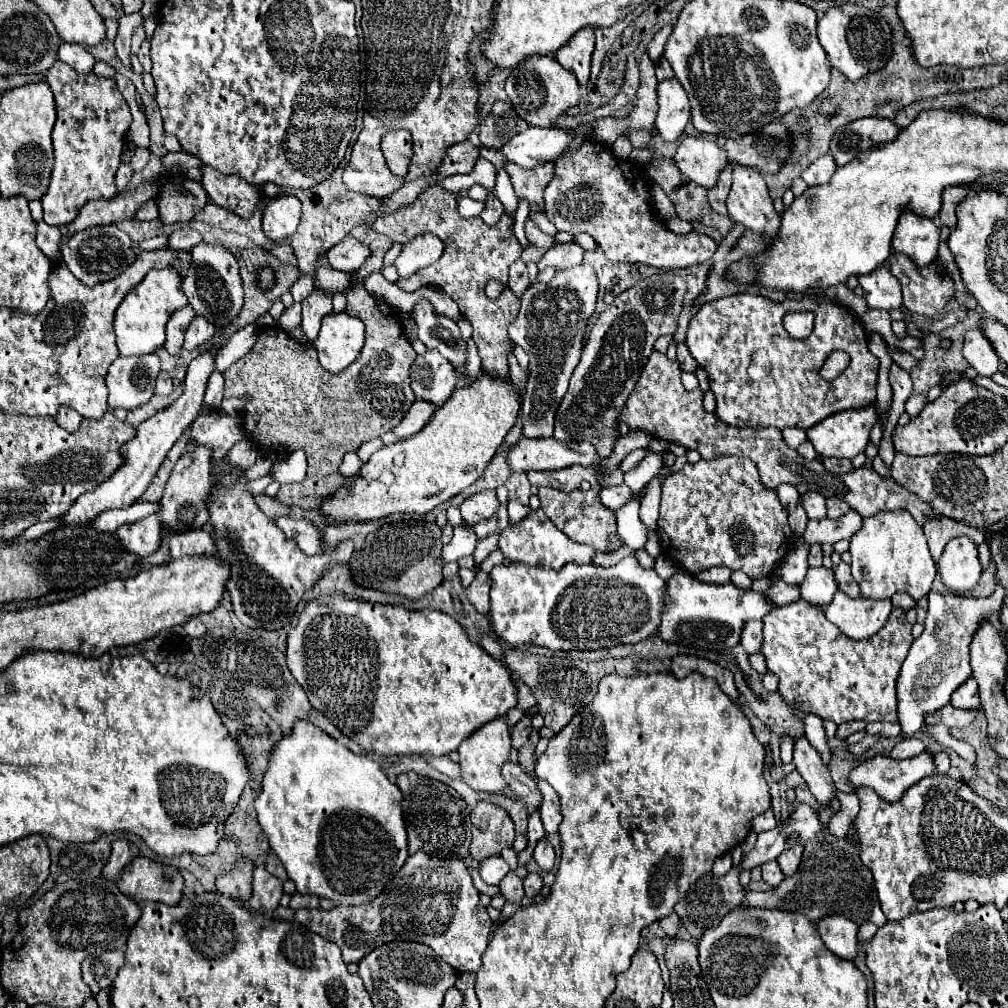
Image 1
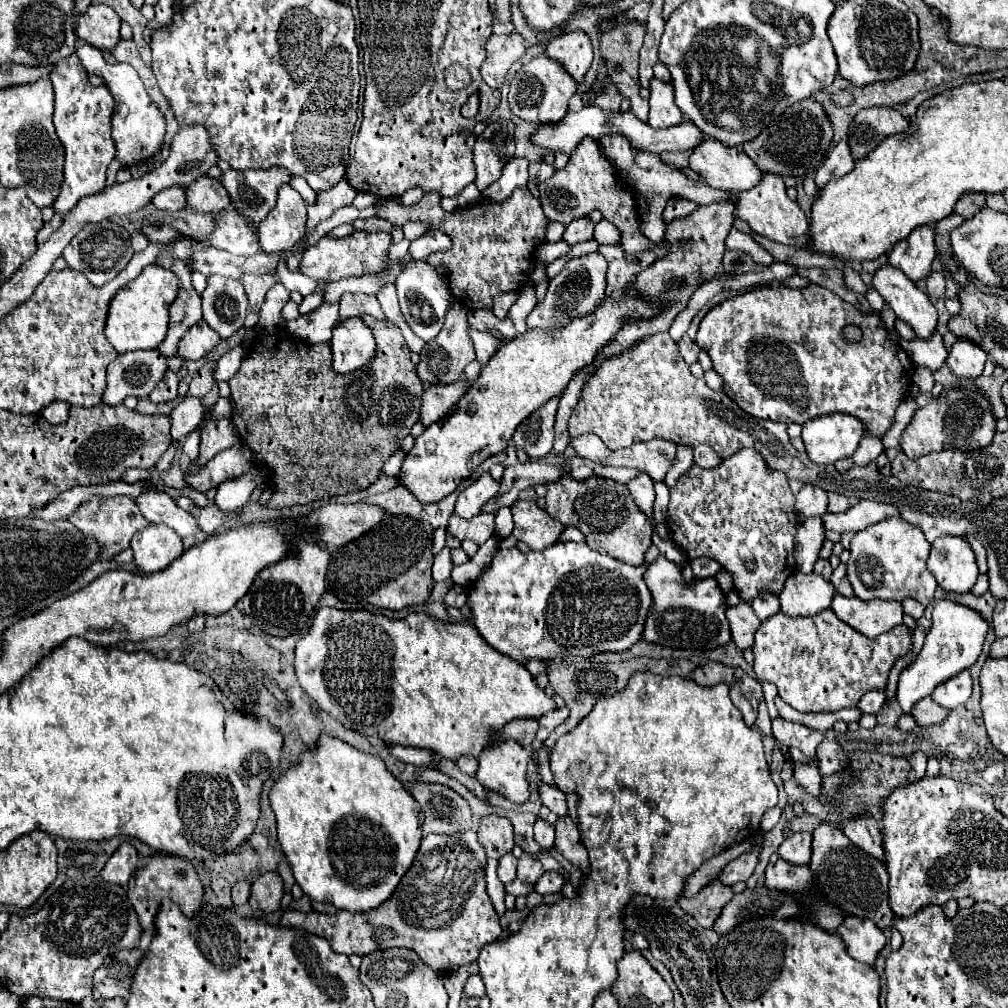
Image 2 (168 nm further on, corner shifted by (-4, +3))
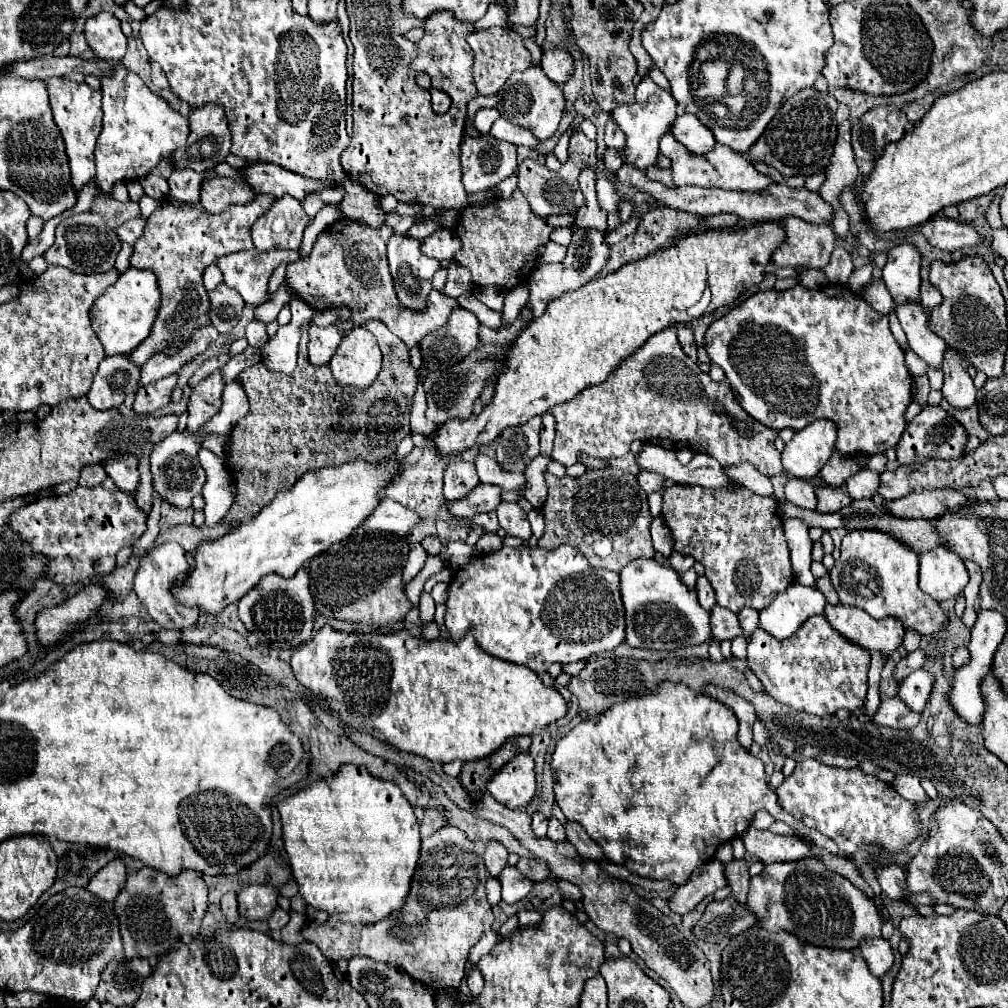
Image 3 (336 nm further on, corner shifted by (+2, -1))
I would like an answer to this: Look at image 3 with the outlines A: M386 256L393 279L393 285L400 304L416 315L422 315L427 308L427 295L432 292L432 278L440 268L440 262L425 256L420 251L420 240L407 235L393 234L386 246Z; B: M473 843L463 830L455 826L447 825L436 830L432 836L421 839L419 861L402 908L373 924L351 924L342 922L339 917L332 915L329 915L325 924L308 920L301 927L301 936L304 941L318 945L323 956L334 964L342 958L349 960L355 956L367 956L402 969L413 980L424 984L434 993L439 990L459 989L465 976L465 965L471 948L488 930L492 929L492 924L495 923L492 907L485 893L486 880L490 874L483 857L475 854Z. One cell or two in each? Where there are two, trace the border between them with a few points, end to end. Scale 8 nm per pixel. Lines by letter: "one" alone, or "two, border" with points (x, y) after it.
A: one
B: one

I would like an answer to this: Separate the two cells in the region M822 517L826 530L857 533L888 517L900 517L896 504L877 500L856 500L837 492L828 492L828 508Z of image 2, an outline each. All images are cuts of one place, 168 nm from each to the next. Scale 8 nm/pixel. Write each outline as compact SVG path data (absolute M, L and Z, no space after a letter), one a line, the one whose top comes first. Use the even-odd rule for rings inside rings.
M828 492L828 508L827 511L832 514L847 511L856 503L855 497L843 496L837 492Z
M858 499L845 512L837 514L826 512L822 517L822 525L828 531L857 533L888 517L900 517L896 504Z

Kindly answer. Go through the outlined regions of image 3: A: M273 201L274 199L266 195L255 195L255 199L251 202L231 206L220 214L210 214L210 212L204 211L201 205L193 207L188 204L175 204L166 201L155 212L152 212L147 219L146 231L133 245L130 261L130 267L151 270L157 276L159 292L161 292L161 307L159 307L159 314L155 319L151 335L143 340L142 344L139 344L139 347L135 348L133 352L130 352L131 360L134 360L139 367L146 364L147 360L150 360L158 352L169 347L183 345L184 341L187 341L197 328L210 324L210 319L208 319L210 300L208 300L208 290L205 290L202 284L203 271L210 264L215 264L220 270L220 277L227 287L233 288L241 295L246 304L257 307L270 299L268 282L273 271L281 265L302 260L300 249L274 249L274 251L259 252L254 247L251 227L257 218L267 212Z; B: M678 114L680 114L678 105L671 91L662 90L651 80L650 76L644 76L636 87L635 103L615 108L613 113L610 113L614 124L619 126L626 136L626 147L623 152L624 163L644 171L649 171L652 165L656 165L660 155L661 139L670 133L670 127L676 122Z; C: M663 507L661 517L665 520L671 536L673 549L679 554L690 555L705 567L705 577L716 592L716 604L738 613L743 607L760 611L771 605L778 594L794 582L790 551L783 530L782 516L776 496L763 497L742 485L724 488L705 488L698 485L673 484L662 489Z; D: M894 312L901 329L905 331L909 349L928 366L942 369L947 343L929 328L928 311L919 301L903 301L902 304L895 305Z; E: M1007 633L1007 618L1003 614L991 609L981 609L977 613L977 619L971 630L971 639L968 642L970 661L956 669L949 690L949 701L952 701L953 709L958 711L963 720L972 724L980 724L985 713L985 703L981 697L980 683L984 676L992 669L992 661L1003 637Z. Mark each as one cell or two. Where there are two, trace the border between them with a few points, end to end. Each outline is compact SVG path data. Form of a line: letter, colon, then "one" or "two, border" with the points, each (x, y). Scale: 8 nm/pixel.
A: two, border (254, 247), (222, 255), (214, 263)
B: one
C: one
D: one
E: one

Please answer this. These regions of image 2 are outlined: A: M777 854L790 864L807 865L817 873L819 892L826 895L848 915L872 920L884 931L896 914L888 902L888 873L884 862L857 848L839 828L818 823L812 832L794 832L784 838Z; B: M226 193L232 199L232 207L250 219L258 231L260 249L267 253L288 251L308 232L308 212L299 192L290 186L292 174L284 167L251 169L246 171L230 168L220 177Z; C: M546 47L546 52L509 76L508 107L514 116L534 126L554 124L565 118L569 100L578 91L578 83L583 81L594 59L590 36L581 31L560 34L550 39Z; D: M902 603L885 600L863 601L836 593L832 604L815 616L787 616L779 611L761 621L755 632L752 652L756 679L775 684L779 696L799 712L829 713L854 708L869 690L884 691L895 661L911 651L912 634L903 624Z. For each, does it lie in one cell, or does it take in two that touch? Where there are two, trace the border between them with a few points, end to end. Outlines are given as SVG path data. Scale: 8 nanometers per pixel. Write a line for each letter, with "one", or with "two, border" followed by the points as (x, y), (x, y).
A: two, border (812, 832), (811, 848), (809, 863)
B: two, border (287, 183), (277, 191), (274, 205), (258, 224), (257, 229)
C: two, border (544, 53), (555, 60), (578, 82)
D: two, border (830, 607), (840, 619), (869, 637), (875, 637), (893, 627), (900, 624), (903, 625)

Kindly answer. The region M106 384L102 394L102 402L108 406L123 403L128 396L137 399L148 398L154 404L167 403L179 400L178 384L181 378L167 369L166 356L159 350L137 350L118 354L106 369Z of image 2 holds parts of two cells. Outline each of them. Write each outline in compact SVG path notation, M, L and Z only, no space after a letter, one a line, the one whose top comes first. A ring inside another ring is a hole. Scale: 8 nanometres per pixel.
M159 350L118 354L107 366L102 402L108 406L116 406L128 396L148 398L166 371L166 356Z
M167 369L163 378L158 381L156 388L153 388L153 391L150 392L148 399L154 402L154 404L179 400L177 385L180 380L181 378L178 375Z

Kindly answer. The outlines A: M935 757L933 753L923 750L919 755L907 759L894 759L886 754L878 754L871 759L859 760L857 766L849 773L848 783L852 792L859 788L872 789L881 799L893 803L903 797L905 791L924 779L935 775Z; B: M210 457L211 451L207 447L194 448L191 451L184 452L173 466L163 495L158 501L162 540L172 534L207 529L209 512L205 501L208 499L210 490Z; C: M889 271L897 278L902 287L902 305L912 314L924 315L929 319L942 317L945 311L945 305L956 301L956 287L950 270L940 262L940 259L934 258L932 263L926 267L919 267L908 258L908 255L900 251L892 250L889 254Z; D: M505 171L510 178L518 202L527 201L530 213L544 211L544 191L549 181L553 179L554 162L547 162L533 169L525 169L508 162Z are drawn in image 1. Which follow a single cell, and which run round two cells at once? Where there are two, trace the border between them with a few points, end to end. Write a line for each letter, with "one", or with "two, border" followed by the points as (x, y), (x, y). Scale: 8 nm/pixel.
A: one
B: one
C: one
D: one

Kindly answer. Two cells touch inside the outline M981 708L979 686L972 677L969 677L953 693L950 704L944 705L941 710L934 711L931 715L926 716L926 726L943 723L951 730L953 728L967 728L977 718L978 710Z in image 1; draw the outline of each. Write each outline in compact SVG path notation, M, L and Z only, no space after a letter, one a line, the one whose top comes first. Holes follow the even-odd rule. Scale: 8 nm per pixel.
M972 677L965 680L965 683L961 684L961 687L953 693L950 705L961 710L980 710L982 708L979 686Z
M944 705L941 710L934 711L931 715L926 716L925 722L928 725L942 724L953 728L967 728L973 720L977 718L978 710L961 710L953 705Z

